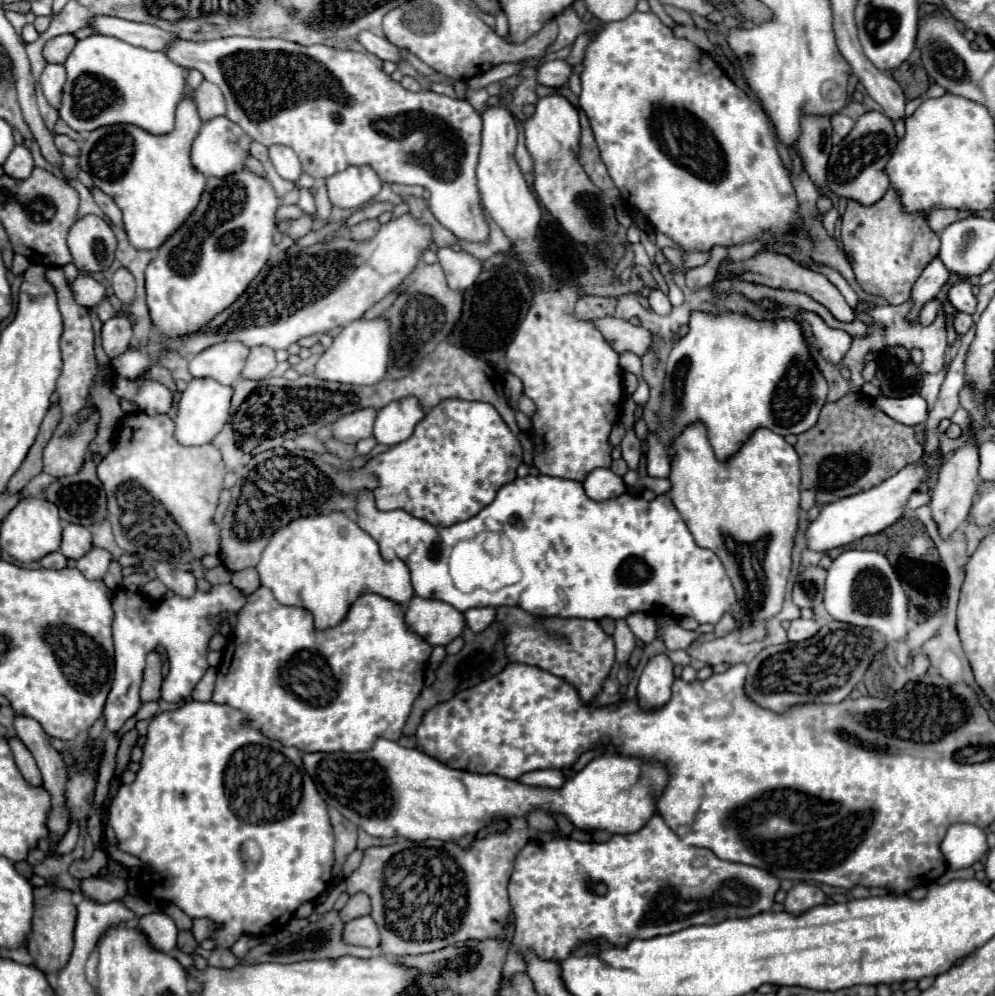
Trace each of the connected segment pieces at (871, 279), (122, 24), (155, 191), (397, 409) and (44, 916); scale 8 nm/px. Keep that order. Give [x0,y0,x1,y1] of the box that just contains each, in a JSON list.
[[842,189,940,305],[90,15,176,51],[80,93,206,249],[372,397,424,445],[28,885,76,973]]

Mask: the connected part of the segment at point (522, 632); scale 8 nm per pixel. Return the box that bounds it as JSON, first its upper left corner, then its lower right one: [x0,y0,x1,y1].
[496,607,614,705]

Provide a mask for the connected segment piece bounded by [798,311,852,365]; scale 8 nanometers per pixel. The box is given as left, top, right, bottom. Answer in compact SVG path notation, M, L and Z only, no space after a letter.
M802 311L798 319L806 319L812 327L812 333L816 337L816 343L820 347L820 353L834 365L838 365L844 357L844 353L850 349L852 337L842 329L830 329L816 313Z

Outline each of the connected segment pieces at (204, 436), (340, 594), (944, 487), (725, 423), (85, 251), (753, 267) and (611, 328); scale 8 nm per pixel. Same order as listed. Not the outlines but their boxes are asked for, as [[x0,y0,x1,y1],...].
[[174,379,232,447],[256,513,414,631],[928,443,978,541],[658,309,828,459],[68,215,116,273],[744,253,854,321],[594,317,652,355]]

